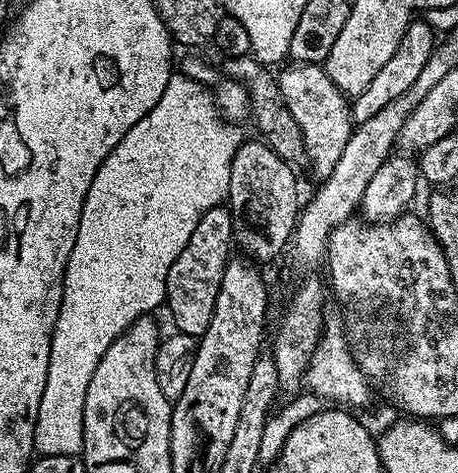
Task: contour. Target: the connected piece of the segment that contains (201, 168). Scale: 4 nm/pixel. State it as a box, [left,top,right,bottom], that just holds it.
[33,53,243,455]

